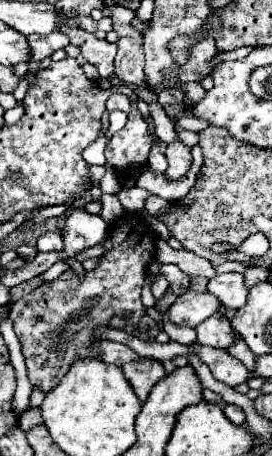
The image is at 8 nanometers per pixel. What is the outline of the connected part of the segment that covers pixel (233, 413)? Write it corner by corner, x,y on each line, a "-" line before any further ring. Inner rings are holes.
227,405
223,411
225,411
225,415
231,419
231,423
235,423
235,425
245,425
245,413
243,413
241,407
237,407
237,405

